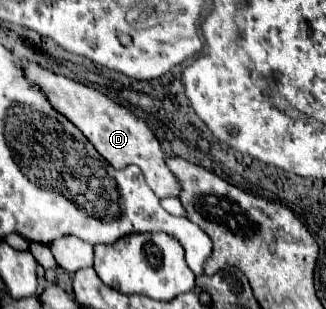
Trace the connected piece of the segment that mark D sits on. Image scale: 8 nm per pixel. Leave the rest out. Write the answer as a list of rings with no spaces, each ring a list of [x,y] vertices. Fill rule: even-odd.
[[[18,61],[26,79],[40,87],[42,93],[48,97],[50,105],[64,117],[68,117],[68,121],[72,121],[82,135],[94,145],[94,149],[108,159],[108,163],[116,169],[124,169],[128,165],[136,165],[142,169],[150,189],[162,199],[162,197],[178,197],[180,191],[180,183],[176,183],[176,177],[172,175],[172,171],[164,165],[164,153],[160,149],[158,139],[154,137],[152,129],[146,125],[146,121],[138,119],[128,107],[112,101],[110,97],[106,97],[102,91],[82,85],[78,81],[72,81],[68,77],[56,75],[50,69],[44,69],[36,63],[30,61]]]

